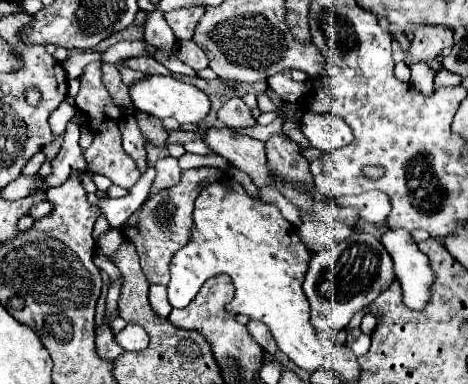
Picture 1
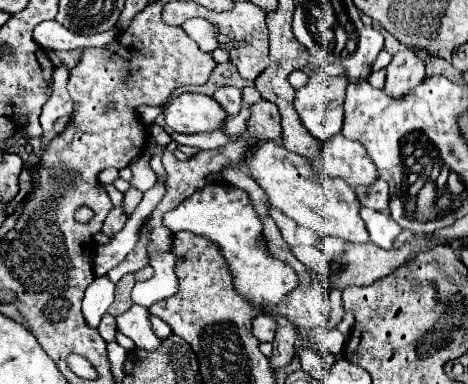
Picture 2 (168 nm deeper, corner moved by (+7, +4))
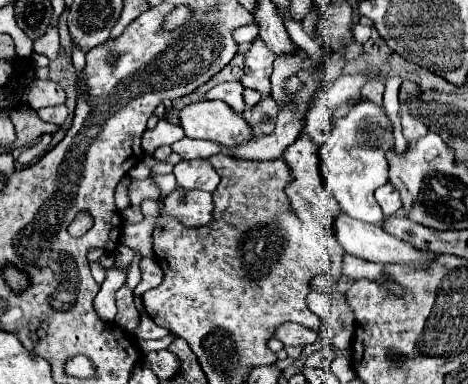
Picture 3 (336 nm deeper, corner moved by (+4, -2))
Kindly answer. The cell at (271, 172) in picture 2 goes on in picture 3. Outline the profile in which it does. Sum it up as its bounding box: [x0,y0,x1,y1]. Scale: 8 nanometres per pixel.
[333,212,429,266]

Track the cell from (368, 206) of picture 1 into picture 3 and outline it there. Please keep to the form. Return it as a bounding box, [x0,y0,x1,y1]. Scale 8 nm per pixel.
[375,182,401,216]

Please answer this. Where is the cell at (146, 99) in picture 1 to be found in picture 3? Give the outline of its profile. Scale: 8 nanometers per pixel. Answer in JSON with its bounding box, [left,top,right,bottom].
[179,100,251,148]

